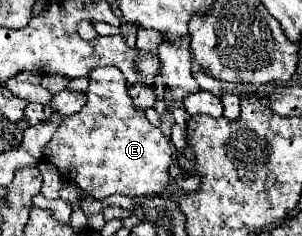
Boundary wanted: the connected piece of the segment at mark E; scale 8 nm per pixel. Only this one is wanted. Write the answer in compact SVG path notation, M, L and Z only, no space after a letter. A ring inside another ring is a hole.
M97 67L89 75L86 99L91 99L91 115L79 111L63 119L55 137L45 145L43 157L53 163L59 173L77 183L95 199L109 195L145 197L157 195L169 181L171 143L159 127L151 125L143 111L133 107L129 83L117 67Z

